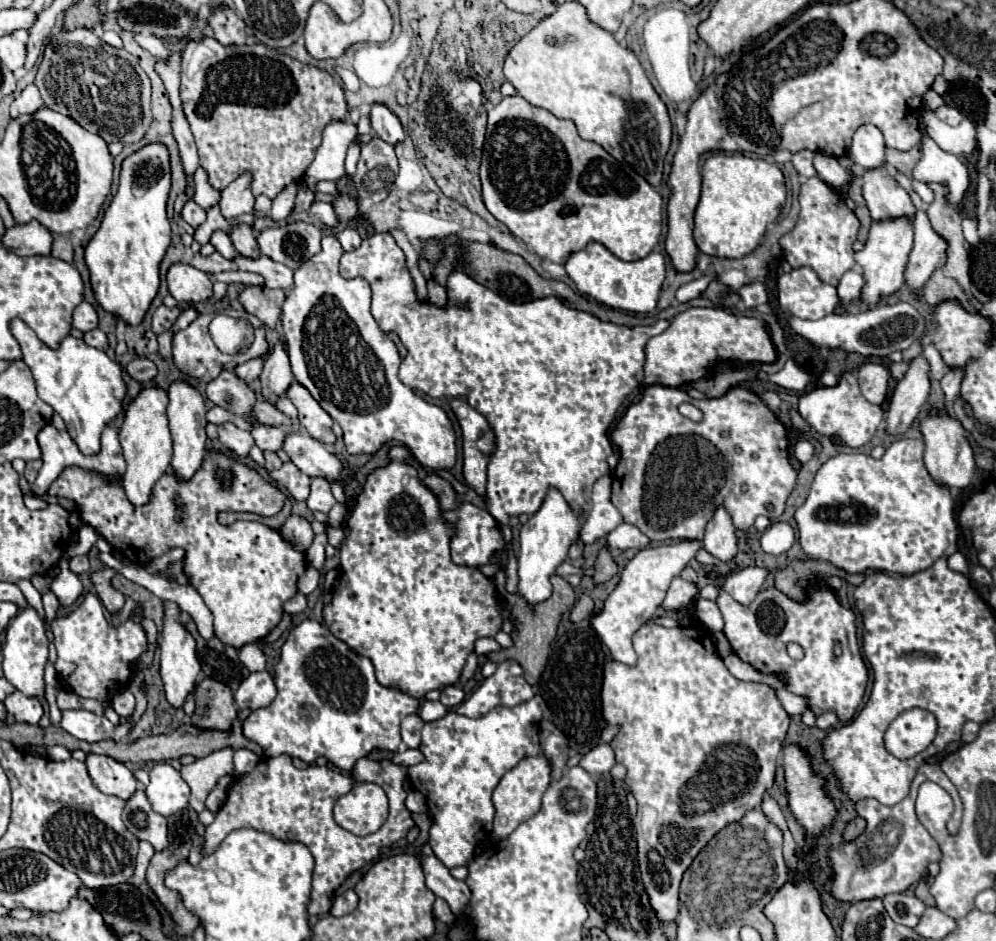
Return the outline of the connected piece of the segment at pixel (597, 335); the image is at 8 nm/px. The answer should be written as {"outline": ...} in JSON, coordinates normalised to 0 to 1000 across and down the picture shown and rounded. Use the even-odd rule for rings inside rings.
{"outline":[[[378,248],[369,254],[363,256],[363,260],[351,269],[345,269],[343,275],[341,275],[341,292],[345,292],[345,296],[357,296],[357,294],[363,294],[369,299],[371,307],[373,307],[373,337],[378,339],[380,348],[384,348],[384,352],[398,352],[398,356],[402,358],[402,362],[406,365],[406,369],[410,371],[410,377],[408,382],[404,384],[402,388],[402,405],[406,409],[410,409],[412,413],[418,413],[418,416],[424,416],[428,418],[430,422],[466,422],[470,426],[470,430],[474,435],[478,435],[482,441],[486,441],[498,462],[498,475],[492,484],[492,492],[490,492],[490,522],[488,522],[488,537],[490,537],[490,543],[494,545],[494,549],[502,556],[502,558],[510,558],[510,552],[514,547],[522,547],[522,545],[528,545],[528,547],[536,547],[550,520],[560,520],[566,530],[570,532],[570,537],[574,539],[574,543],[578,547],[584,547],[588,543],[588,535],[590,535],[590,524],[592,524],[592,518],[596,515],[596,511],[604,505],[610,505],[612,503],[612,496],[608,492],[608,486],[614,481],[614,471],[612,471],[612,464],[610,464],[610,454],[616,450],[616,443],[618,443],[618,437],[620,433],[627,428],[629,420],[641,411],[641,407],[645,405],[647,401],[647,384],[649,384],[649,375],[647,375],[647,369],[649,369],[649,362],[657,356],[663,356],[671,350],[673,341],[661,341],[659,345],[655,348],[624,348],[624,345],[614,345],[614,343],[606,343],[602,341],[600,337],[592,335],[592,333],[586,333],[586,330],[580,330],[580,328],[572,328],[568,326],[566,322],[562,322],[562,318],[558,316],[546,316],[546,318],[536,318],[536,320],[530,320],[530,322],[524,322],[524,324],[518,324],[518,322],[512,322],[512,320],[506,320],[502,313],[498,313],[496,309],[488,307],[486,303],[478,301],[476,296],[472,296],[470,292],[466,290],[454,290],[452,296],[450,296],[450,328],[442,328],[434,322],[426,322],[418,316],[416,311],[416,305],[414,305],[414,294],[408,286],[408,275],[406,275],[406,269],[404,265],[398,260],[396,252],[392,248]],[[456,320],[470,320],[470,328],[460,328],[456,324]]]}

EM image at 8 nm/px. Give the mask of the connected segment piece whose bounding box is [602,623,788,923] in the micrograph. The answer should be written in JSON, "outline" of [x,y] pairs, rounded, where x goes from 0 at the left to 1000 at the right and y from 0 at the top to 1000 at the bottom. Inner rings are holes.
{"outline":[[[659,662],[647,664],[637,675],[637,692],[641,696],[641,705],[637,709],[631,709],[627,705],[612,702],[606,709],[606,726],[604,726],[604,758],[610,770],[622,770],[622,779],[616,783],[614,794],[618,798],[618,809],[624,811],[629,819],[629,834],[633,836],[635,845],[641,851],[641,866],[637,868],[637,881],[639,881],[639,896],[641,896],[641,921],[645,930],[645,938],[649,945],[649,951],[653,955],[653,962],[659,970],[659,974],[665,981],[673,981],[681,974],[681,943],[687,926],[693,921],[695,913],[701,909],[701,904],[731,875],[743,872],[745,866],[765,853],[765,847],[769,838],[777,832],[777,817],[781,811],[781,800],[785,798],[785,790],[791,777],[791,760],[785,753],[783,745],[777,739],[777,732],[765,726],[747,726],[733,717],[733,713],[727,709],[725,700],[719,694],[719,688],[715,683],[715,677],[705,666],[677,666],[669,668]]]}

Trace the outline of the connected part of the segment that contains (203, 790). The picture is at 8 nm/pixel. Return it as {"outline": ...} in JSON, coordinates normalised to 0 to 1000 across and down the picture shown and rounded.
{"outline":[[[225,794],[225,796],[213,798],[211,802],[207,802],[203,807],[197,807],[193,813],[183,815],[183,819],[181,819],[183,828],[193,838],[191,858],[195,862],[199,862],[199,864],[205,862],[205,851],[207,851],[209,843],[215,838],[219,826],[233,819],[233,802],[235,802],[235,796]]]}

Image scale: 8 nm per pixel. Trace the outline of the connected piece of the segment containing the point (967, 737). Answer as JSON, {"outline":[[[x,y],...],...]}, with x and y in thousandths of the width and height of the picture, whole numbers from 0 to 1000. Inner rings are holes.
{"outline":[[[978,766],[968,768],[968,773],[966,773],[966,790],[978,787],[980,781],[982,781],[982,777],[984,777],[984,770],[982,768],[978,768]]]}

